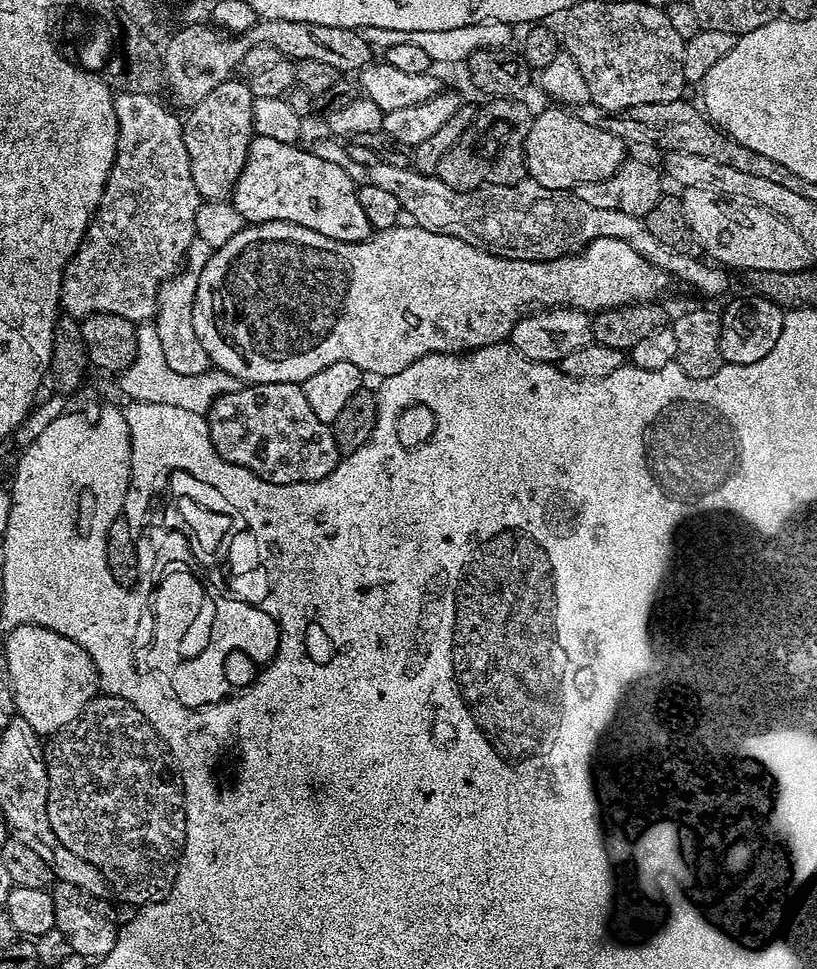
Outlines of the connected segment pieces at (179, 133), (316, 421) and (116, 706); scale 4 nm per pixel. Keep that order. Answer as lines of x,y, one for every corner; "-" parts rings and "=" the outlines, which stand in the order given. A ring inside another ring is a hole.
117,91
114,114
118,118
118,146
114,166
108,173
104,194
97,212
84,235
84,243
64,267
60,287
60,306
73,318
102,314
118,314
133,322
148,322
156,315
156,291
160,283
181,271
190,242
196,239
194,218
201,206
198,186
190,178
190,162
186,154
184,125
171,107
163,108
156,96
=
270,382
244,386
237,393
224,393
217,397
206,413
206,431
214,450
223,460
242,466
271,484
301,484
321,480
329,476
342,459
331,427
314,415
314,410
310,410
300,384
=
97,694
82,710
82,714
74,723
66,725
61,732
52,733
44,750
44,761
48,775
48,817
58,842
62,842
62,846
66,846
66,850
70,850
70,854
78,854
78,858
90,862
90,866
98,869
102,878
108,883
113,897
116,895
118,899
125,900
128,904
136,904
135,906
157,904
165,900
172,889
176,868
180,865
180,853
184,851
184,839
186,838
185,793
184,787
180,785
173,758
164,741
150,726
150,722
146,722
146,718
142,718
142,714
138,710
134,710
134,706
130,706
130,702
118,698
115,694

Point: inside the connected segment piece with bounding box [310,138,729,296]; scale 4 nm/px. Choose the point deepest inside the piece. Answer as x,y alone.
525,221

